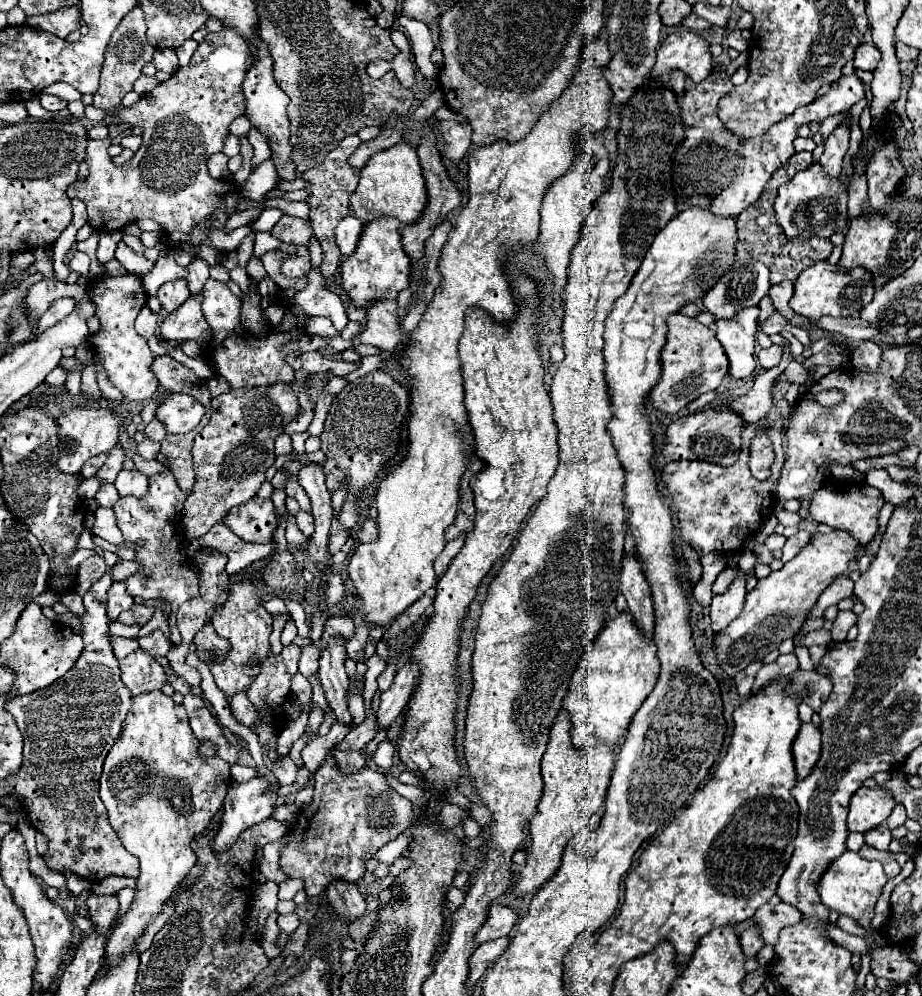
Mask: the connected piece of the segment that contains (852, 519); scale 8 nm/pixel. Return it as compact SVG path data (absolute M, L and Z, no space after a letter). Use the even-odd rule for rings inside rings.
M831 480L813 494L809 512L817 522L829 524L831 528L849 530L861 544L867 544L877 532L877 514L883 504L883 494L863 480Z

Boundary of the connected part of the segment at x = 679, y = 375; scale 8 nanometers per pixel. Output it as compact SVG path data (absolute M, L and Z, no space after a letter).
M675 312L667 318L669 334L667 344L661 352L661 364L663 364L663 376L659 384L649 392L649 400L655 408L661 412L675 414L683 410L691 400L705 392L713 392L721 386L723 378L729 374L729 362L727 354L721 346L721 342L715 338L715 330L709 326L703 326L691 316L685 316L681 312Z

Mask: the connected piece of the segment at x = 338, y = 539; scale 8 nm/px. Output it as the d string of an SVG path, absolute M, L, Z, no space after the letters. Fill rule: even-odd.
M333 516L333 522L331 522L331 538L329 538L329 548L331 550L329 552L335 554L347 542L347 536L349 536L349 532L343 526L339 526L339 522Z

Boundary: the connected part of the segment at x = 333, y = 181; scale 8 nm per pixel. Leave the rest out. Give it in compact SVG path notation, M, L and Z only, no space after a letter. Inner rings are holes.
M347 136L347 138L343 138L341 144L339 144L335 150L331 150L319 166L309 168L309 170L305 170L305 172L301 174L303 180L307 180L307 182L313 184L311 190L309 190L309 192L311 192L311 198L309 198L307 202L309 202L309 206L311 206L311 220L313 220L315 236L317 236L321 248L323 248L323 254L325 254L325 260L323 260L323 264L321 264L321 272L323 272L323 276L325 276L325 284L327 284L327 286L331 286L331 280L335 278L337 266L339 266L339 258L341 258L339 248L337 248L337 244L335 244L335 234L333 234L333 230L335 230L335 226L339 224L339 220L343 220L343 218L349 214L349 196L353 194L353 190L355 190L355 186L357 186L357 182L359 182L359 170L353 170L353 168L347 164L347 158L349 158L349 154L351 154L359 144L361 144L361 140L359 140L357 136Z

